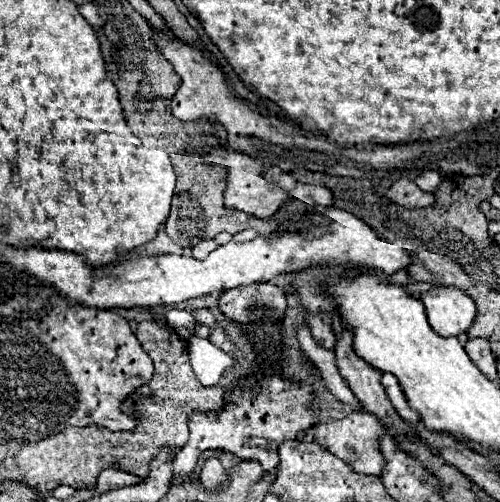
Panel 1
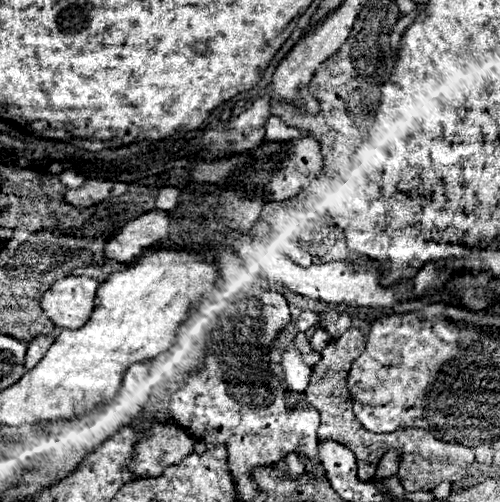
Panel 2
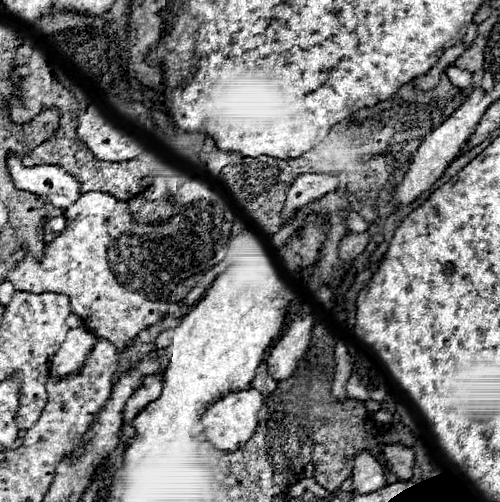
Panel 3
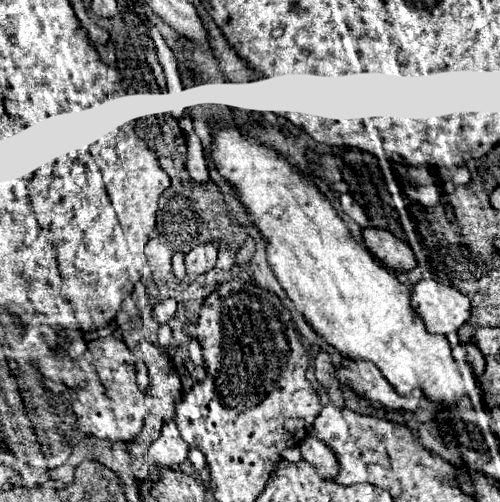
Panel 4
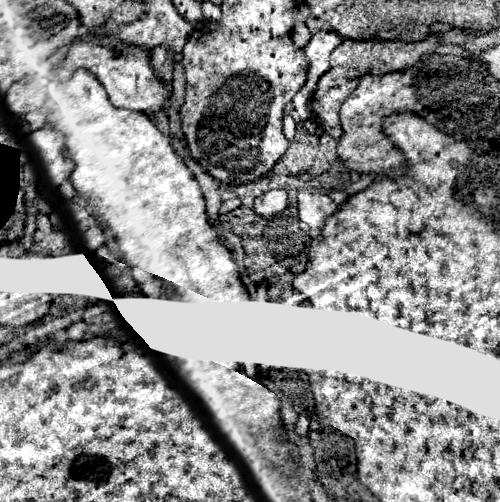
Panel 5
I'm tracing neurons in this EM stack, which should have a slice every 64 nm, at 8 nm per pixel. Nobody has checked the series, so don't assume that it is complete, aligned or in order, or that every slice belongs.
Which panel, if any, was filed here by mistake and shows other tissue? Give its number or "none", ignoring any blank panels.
none

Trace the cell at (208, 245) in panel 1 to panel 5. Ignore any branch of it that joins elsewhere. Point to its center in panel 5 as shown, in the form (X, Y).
(269, 203)

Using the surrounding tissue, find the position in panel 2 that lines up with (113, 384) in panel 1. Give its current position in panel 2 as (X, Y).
(391, 385)

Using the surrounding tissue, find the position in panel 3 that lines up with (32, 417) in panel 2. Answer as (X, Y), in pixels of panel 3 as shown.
(120, 501)

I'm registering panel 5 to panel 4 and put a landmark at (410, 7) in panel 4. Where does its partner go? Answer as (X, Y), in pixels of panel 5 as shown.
(97, 457)

